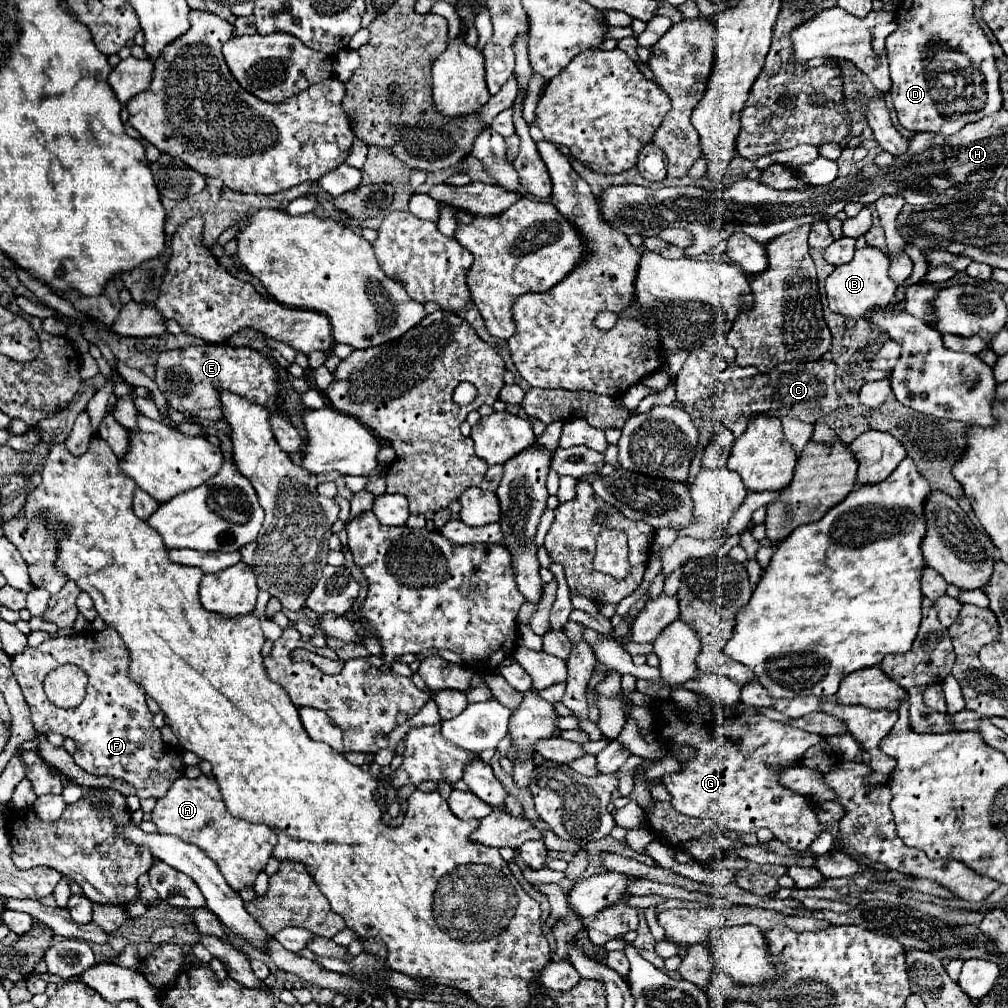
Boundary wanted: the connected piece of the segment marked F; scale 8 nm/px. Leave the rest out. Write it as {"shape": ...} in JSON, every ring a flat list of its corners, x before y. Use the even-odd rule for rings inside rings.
{"shape":[[110,624,100,632,46,640,12,658,12,672,30,706,34,730,40,734,58,732,76,740,78,750,74,762,88,774,120,778,136,788,138,798,162,798,172,782,184,774,184,762,178,752,164,750,160,730,152,724,154,714,150,712,142,690,128,680,126,666,128,650],[62,664,76,664,88,674,88,694,74,710,54,706,44,694,44,676]]}

